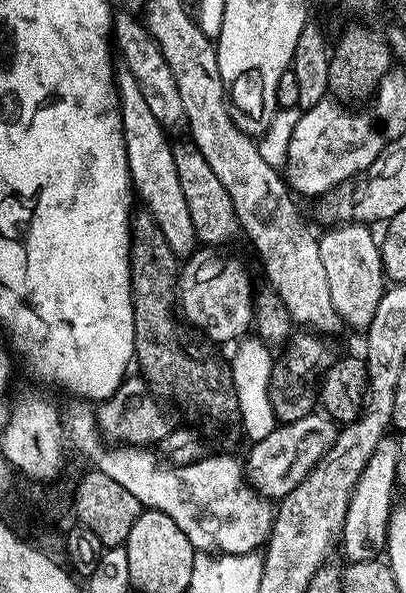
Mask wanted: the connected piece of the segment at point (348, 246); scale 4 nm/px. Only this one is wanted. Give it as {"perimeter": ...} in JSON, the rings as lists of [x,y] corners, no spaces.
{"perimeter":[[[339,224],[321,233],[318,241],[320,259],[324,261],[324,270],[328,273],[328,290],[332,293],[332,306],[336,306],[338,316],[348,329],[365,330],[370,327],[376,314],[376,306],[380,306],[380,298],[388,287],[387,277],[382,271],[382,250],[376,236],[365,224]]]}

